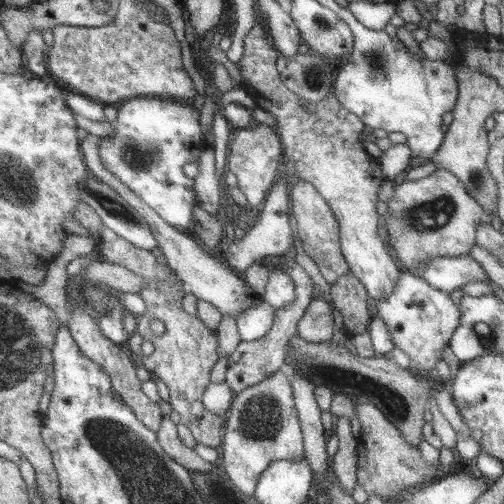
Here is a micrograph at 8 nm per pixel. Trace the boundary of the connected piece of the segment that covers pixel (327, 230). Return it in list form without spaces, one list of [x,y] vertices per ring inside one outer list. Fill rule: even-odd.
[[[295,178],[291,180],[290,197],[292,202],[291,213],[294,214],[296,228],[298,228],[298,236],[300,237],[300,242],[303,244],[302,248],[304,252],[316,262],[326,282],[330,285],[335,284],[342,274],[349,272],[349,268],[341,251],[340,226],[333,210],[328,206],[328,202],[322,194],[316,190],[316,187],[302,179]]]

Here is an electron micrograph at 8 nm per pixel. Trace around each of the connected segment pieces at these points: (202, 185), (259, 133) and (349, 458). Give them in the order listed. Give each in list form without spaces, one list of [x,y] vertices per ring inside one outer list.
[[[208,148],[202,157],[196,160],[196,165],[200,167],[200,174],[195,181],[195,191],[198,197],[198,206],[212,216],[216,216],[220,210],[220,200],[222,200],[222,190],[220,180],[216,174],[216,160],[214,160],[214,149]]]
[[[260,124],[257,128],[241,128],[233,130],[233,138],[226,156],[226,166],[237,178],[237,187],[246,196],[250,208],[255,209],[267,198],[266,192],[271,190],[274,180],[278,178],[278,164],[282,156],[282,142],[272,126]]]
[[[338,417],[335,433],[338,439],[338,451],[331,459],[331,471],[341,482],[342,489],[352,494],[356,486],[356,474],[359,469],[359,441],[350,428],[350,418]]]

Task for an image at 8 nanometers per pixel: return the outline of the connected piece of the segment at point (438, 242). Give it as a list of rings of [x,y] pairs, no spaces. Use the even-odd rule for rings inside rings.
[[[436,169],[428,177],[416,181],[397,181],[394,196],[386,202],[388,212],[384,215],[385,234],[388,242],[396,248],[400,267],[411,273],[436,257],[460,257],[468,255],[475,241],[476,228],[489,224],[494,218],[484,211],[480,203],[468,194],[466,185],[444,169]]]

